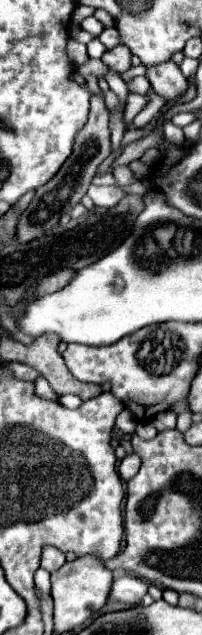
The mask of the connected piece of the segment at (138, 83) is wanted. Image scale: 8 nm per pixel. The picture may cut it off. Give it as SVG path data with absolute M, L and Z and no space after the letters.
M138 76L128 84L128 90L136 94L146 94L150 89L151 86L146 76Z

